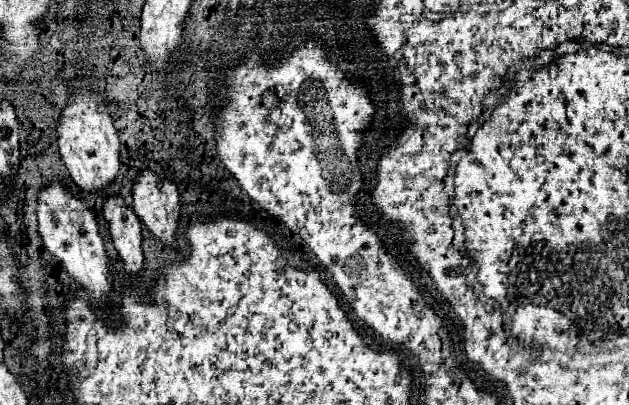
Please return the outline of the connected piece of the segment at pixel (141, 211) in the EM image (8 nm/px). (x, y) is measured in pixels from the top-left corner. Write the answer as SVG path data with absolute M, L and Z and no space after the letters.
M146 170L134 184L134 212L164 246L176 248L180 220L180 194L176 186Z

